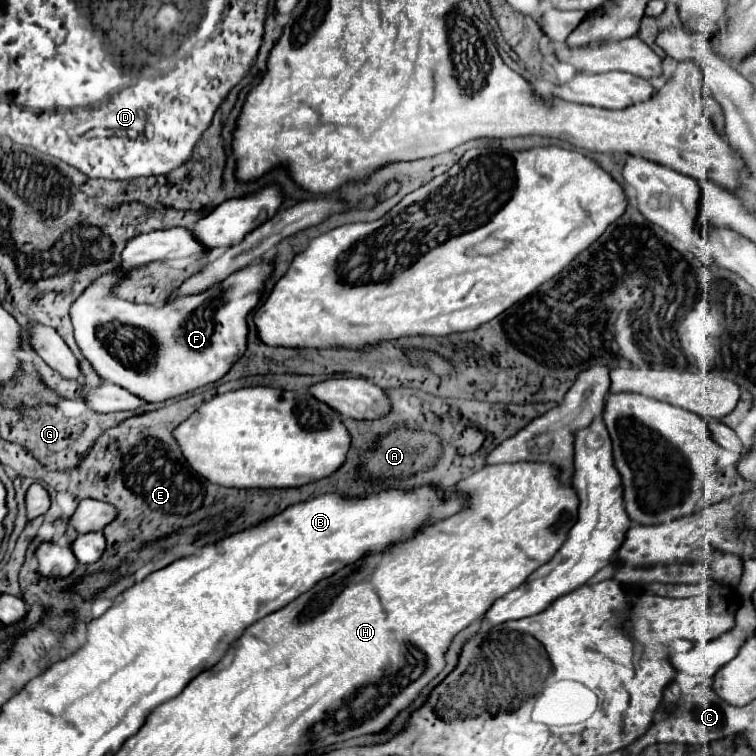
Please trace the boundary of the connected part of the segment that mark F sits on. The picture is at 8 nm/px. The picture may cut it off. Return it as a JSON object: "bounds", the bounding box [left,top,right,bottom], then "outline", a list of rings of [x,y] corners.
{"bounds":[70,228,272,402],"outline":[[[186,228],[140,234],[122,250],[120,266],[98,276],[74,300],[70,320],[76,344],[104,382],[116,384],[146,402],[164,402],[220,380],[240,358],[240,352],[246,348],[246,316],[258,304],[264,282],[272,274],[270,258],[262,258],[250,264],[250,268],[230,274],[208,292],[168,302],[166,314],[154,314],[152,306],[136,306],[114,296],[116,274],[120,270],[134,270],[138,262],[198,256],[204,252],[204,246]]]}

